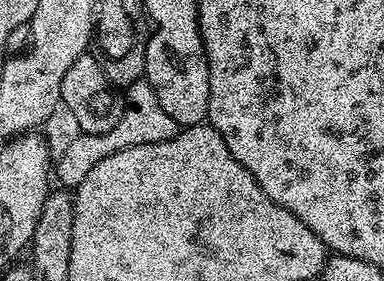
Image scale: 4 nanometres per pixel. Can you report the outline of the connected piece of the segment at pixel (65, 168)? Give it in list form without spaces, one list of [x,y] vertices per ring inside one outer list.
[[[144,77],[137,79],[124,91],[125,107],[120,121],[116,122],[108,133],[96,133],[95,135],[75,134],[75,139],[62,151],[62,156],[57,156],[52,167],[52,175],[58,179],[63,188],[76,189],[84,177],[88,177],[88,169],[96,165],[96,161],[104,161],[112,153],[120,149],[128,149],[132,145],[152,145],[160,141],[168,141],[176,137],[179,133],[179,125],[168,117],[168,113],[160,105],[160,100],[156,97],[156,89]]]

